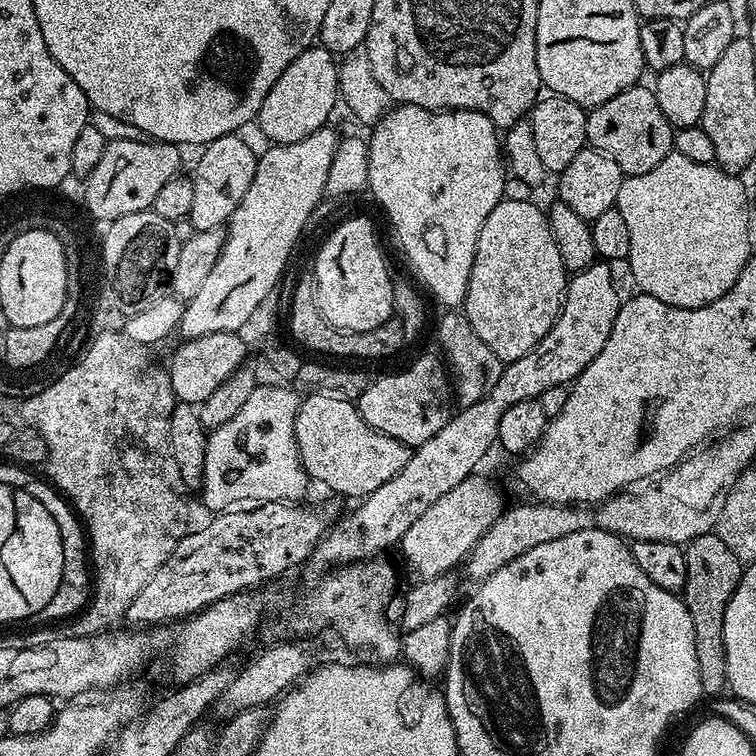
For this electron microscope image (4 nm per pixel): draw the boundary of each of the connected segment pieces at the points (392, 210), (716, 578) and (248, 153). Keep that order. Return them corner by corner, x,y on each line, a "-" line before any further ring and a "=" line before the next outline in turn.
396,104
389,107
388,112
371,129
372,136
367,137
368,141
368,186
367,191
372,192
372,196
384,207
384,212
388,215
388,220
392,223
392,228
396,231
396,236
400,239
400,244
404,247
404,252
408,255
408,260
412,263
412,268
416,271
416,276
428,287
428,292
443,307
448,310
456,310
461,307
466,298
466,290
470,282
470,270
474,266
474,254
478,246
478,234
490,218
490,210
498,206
500,201
505,199
506,181
506,160
502,155
502,140
498,135
498,129
486,114
475,112
474,110
447,110
442,112
432,112
429,108
414,106
413,104
=
715,531
694,538
684,548
686,558
686,586
682,593
684,605
690,610
690,622
694,622
694,654
698,654
698,678
705,697
716,696
728,688
726,674
726,642
724,619
726,606
740,581
742,563
733,551
716,536
=
240,134
230,136
219,136
216,140
211,140
209,144
203,145
200,157
196,160
196,169
190,172
194,182
194,202
190,205
188,220
195,231
214,230
224,228
228,219
238,210
238,202
242,202
242,197
246,195
246,190
250,190
250,182
254,182
254,170
258,159
257,149
252,149

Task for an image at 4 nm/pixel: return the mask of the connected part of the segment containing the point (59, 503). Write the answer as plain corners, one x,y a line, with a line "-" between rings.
47,479
30,481
26,484
26,491
30,498
38,498
38,502
46,506
46,511
58,526
60,535
60,585
52,594
50,608
52,607
52,612
56,616
75,617
90,599
90,545
86,539
86,529
72,505

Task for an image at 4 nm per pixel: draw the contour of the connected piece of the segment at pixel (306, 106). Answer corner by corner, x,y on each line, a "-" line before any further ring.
313,46
307,48
286,70
282,70
282,78
268,88
266,98
260,104
258,120
260,119
260,132
272,144
289,144
302,142
314,130
325,127
328,120
338,108
338,60
333,53
324,48

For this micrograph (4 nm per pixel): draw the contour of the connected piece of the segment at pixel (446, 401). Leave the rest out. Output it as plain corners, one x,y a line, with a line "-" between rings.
420,356
401,372
373,379
358,401
362,418
366,418
374,430
390,434
390,438
398,438
398,442
409,446
434,438
434,434
446,426
449,416
454,412
450,376
445,361
436,356

